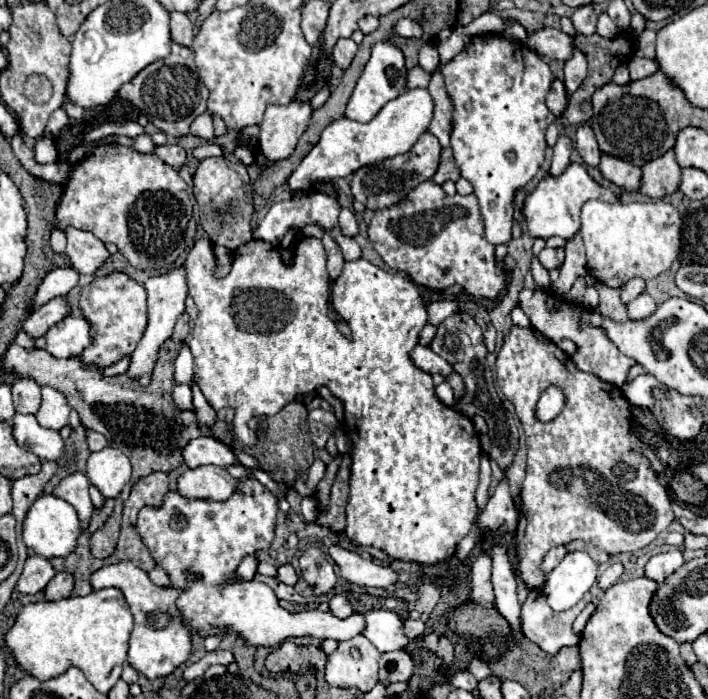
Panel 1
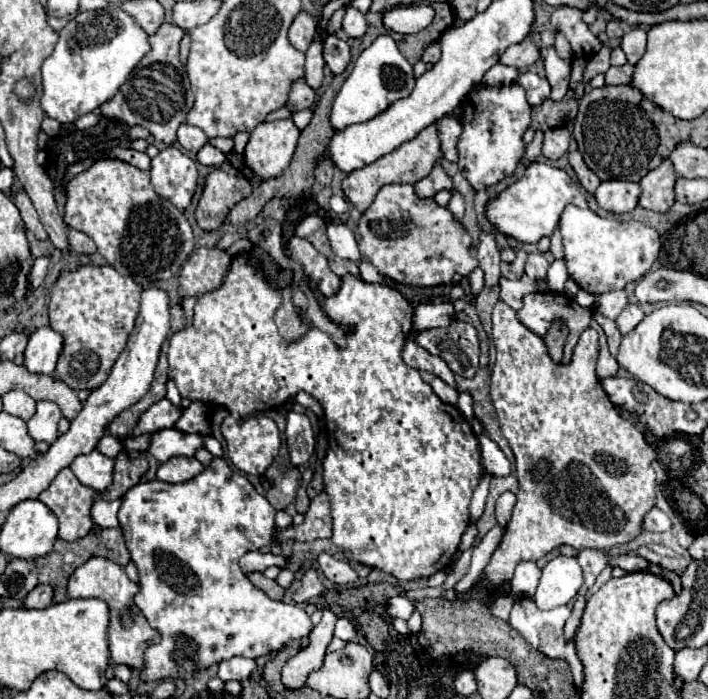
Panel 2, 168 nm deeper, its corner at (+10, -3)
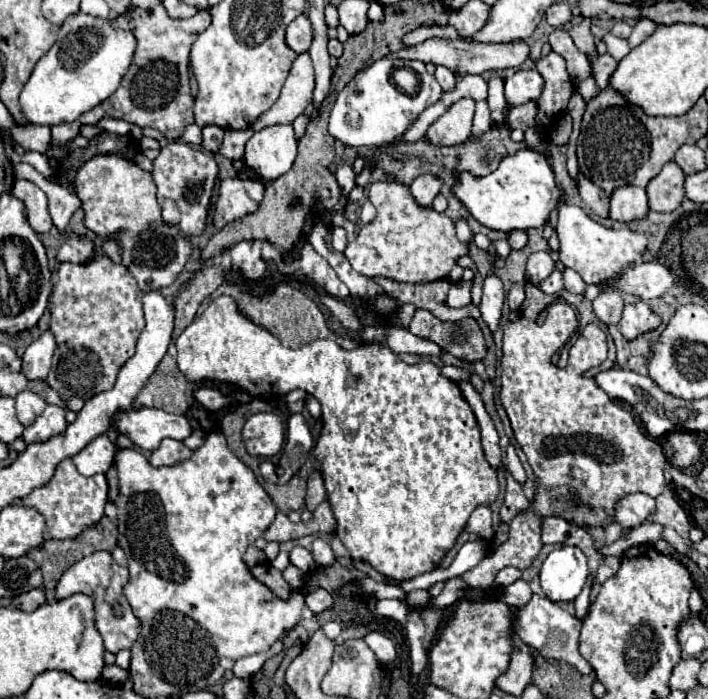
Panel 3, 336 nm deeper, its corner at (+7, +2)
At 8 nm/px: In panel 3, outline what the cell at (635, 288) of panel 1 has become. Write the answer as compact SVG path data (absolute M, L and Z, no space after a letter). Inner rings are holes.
M605 288L595 300L593 300L593 312L595 316L611 326L611 324L619 324L621 320L621 312L623 312L623 298L621 292L615 288Z

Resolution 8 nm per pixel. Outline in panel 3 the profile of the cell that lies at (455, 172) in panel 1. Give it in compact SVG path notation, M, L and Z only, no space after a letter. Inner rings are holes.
M419 176L419 178L413 180L413 184L411 184L409 190L411 190L415 202L419 206L427 208L427 206L431 206L433 198L439 194L441 182L437 178L433 178L433 176Z

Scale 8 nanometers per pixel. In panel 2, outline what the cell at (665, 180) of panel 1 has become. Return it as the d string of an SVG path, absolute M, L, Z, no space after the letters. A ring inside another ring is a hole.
M664 159L656 169L648 171L640 179L642 195L638 205L644 209L666 213L674 203L674 183L676 183L676 173L672 169L672 161Z

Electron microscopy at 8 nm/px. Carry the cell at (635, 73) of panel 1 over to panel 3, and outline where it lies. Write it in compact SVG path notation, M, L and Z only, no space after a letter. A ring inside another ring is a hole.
M597 54L591 62L591 74L595 78L597 88L605 90L609 86L609 76L617 68L617 60L611 54Z

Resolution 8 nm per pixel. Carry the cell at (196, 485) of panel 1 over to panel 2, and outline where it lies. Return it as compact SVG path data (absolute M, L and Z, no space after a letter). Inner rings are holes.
M174 457L158 467L158 479L164 483L186 483L200 475L204 471L204 465L198 459L188 457Z

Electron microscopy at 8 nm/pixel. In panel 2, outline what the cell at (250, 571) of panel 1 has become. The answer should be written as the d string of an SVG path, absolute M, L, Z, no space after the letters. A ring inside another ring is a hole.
M250 551L246 555L242 555L240 559L240 569L244 573L252 573L252 571L264 571L270 565L284 565L284 557L282 555L272 555L272 553L260 553L260 551Z

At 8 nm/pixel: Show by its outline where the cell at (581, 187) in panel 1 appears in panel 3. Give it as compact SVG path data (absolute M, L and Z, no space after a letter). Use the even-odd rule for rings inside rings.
M529 148L517 150L511 156L503 156L497 170L487 176L459 172L455 184L451 186L451 194L473 214L477 222L501 232L543 226L561 198L561 190L557 188L555 174L547 158Z

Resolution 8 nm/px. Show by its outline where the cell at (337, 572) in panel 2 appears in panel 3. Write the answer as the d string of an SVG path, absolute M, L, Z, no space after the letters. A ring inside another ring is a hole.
M321 538L313 540L311 554L313 554L313 558L315 558L315 562L317 562L319 568L329 568L335 562L335 556L331 552L331 546L325 540L321 540Z

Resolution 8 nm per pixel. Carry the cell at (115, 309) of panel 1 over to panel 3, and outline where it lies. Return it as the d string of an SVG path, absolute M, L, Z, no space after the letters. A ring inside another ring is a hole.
M95 256L87 264L61 264L59 280L55 284L49 306L51 312L49 330L55 336L61 358L55 368L55 374L47 376L47 384L53 390L57 390L63 400L69 400L73 396L81 400L89 400L115 386L119 368L135 354L137 338L145 328L141 296L143 292L137 288L137 280L131 276L131 272L125 266L113 264L107 256Z

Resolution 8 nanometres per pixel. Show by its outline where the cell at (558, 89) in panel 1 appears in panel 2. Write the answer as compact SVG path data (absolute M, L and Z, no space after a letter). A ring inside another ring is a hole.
M522 73L516 83L520 83L526 89L526 99L528 103L534 105L542 105L548 97L550 97L550 83L548 79L536 75L536 73Z

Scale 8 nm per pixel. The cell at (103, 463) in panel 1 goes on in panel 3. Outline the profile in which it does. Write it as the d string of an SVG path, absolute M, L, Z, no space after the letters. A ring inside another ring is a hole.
M97 436L91 440L79 454L73 456L73 462L83 476L93 476L99 472L107 472L115 458L115 444L105 436Z

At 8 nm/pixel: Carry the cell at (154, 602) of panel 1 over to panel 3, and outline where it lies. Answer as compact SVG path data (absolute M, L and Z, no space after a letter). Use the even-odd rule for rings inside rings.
M93 552L91 556L85 556L83 560L75 562L61 580L57 582L55 588L55 598L69 598L71 594L87 594L95 602L95 628L99 630L103 644L109 652L119 652L123 648L131 648L131 644L139 638L139 620L131 612L131 606L123 594L123 586L129 580L129 572L125 566L119 566L113 558L111 552Z

